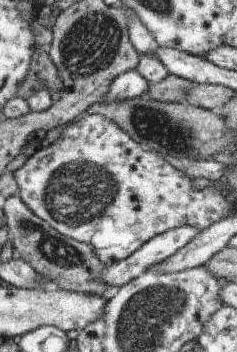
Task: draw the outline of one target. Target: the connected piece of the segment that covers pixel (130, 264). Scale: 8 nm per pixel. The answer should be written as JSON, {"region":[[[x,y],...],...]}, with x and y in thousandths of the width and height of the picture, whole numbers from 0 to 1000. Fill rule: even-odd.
{"region":[[[793,639],[688,659],[603,693],[540,733],[447,753],[422,795],[456,813],[515,815],[624,770],[650,750],[671,750],[759,705],[785,702],[802,682],[835,670],[835,659],[844,651]]]}

